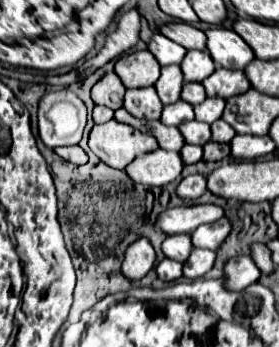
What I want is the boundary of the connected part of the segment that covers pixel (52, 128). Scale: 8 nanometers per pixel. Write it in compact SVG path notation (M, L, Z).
M71 90L47 92L37 110L39 138L47 148L79 144L87 122L87 108Z

